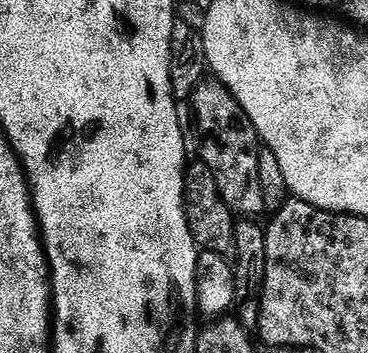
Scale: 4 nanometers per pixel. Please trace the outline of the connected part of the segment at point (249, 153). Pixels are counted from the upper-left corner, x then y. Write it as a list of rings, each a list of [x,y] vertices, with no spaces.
[[[205,78],[191,97],[197,115],[197,132],[201,135],[201,156],[206,168],[215,178],[227,207],[241,218],[257,218],[266,211],[264,186],[260,184],[260,154],[263,149],[251,118],[239,102],[216,78]]]

